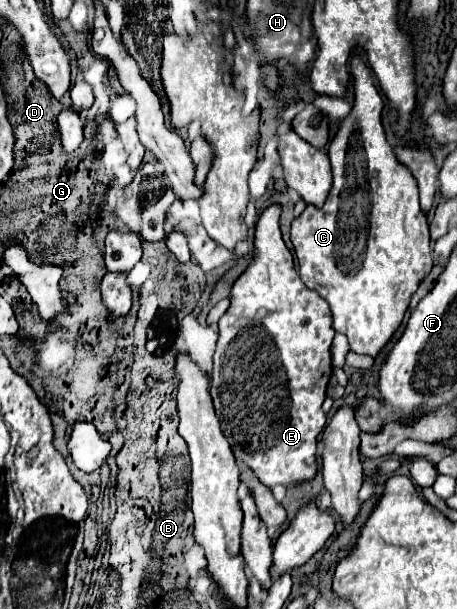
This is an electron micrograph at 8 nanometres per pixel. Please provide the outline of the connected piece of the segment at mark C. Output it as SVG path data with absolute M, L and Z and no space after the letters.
M359 56L351 62L355 80L355 102L347 120L329 144L329 158L333 168L333 188L323 208L307 206L305 212L293 220L291 242L299 258L299 276L307 288L319 292L333 312L333 326L345 334L351 350L377 358L391 336L403 322L411 296L419 282L431 272L433 258L429 248L429 224L419 206L419 192L411 172L395 158L381 124L383 100L373 86L373 80Z

